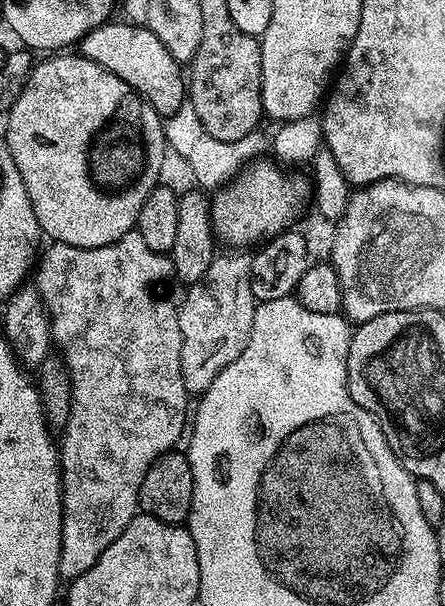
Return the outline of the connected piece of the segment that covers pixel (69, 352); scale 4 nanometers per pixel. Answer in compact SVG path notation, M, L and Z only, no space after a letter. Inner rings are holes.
M136 230L108 246L100 246L99 248L77 248L57 242L51 243L49 246L51 248L43 256L41 253L36 264L36 276L38 272L36 287L50 317L50 339L53 347L60 353L70 371L72 410L68 414L68 422L65 428L61 429L60 432L62 541L60 542L58 574L59 577L71 581L80 574L84 574L84 570L89 570L96 562L96 558L100 558L100 554L104 554L104 550L108 550L108 546L112 546L112 542L116 538L120 538L120 534L124 534L128 522L132 522L132 518L139 515L138 495L140 494L140 486L144 482L144 474L148 474L152 462L156 462L158 456L171 451L177 445L174 443L181 436L183 439L184 433L187 431L188 408L186 412L186 399L188 399L188 393L184 386L184 378L180 374L180 350L182 349L182 335L178 321L180 304L176 296L174 300L176 277L171 257L149 248L144 242L144 238L140 238L140 234Z

